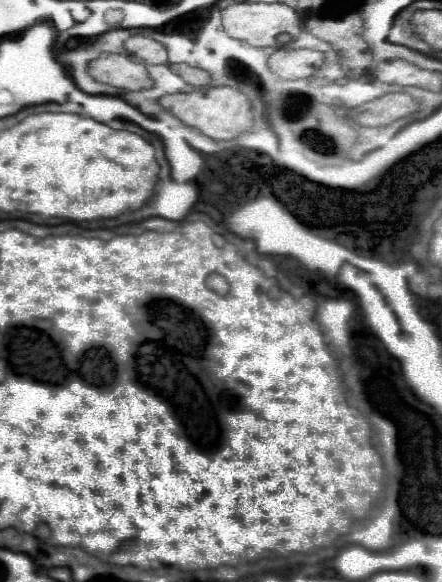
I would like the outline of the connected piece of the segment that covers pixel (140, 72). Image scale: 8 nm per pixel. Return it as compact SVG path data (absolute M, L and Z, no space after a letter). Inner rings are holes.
M103 54L91 62L89 74L97 82L111 84L121 90L145 90L153 88L153 80L143 62L133 62L125 54Z

